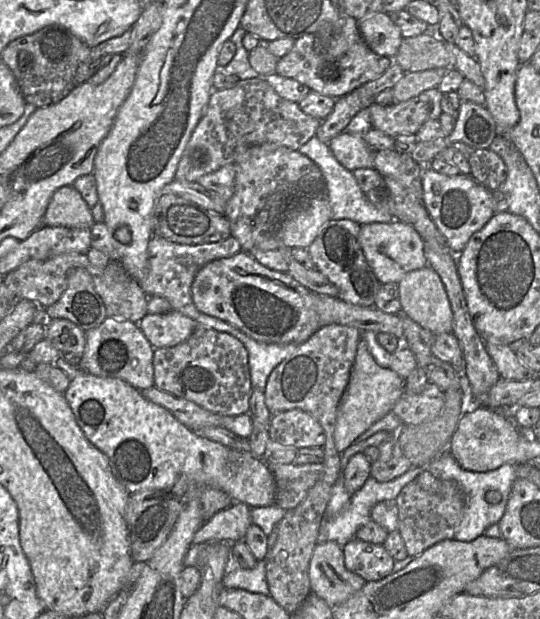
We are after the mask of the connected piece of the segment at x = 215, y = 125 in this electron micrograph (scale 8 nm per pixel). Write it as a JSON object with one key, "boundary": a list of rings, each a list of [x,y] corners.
{"boundary":[[[261,78],[239,80],[231,88],[214,90],[211,93],[206,110],[179,161],[175,178],[181,181],[197,182],[200,177],[224,165],[234,164],[240,150],[248,146],[274,144],[291,150],[299,150],[315,135],[320,122],[321,120],[304,113],[297,103],[279,96],[266,80]]]}

